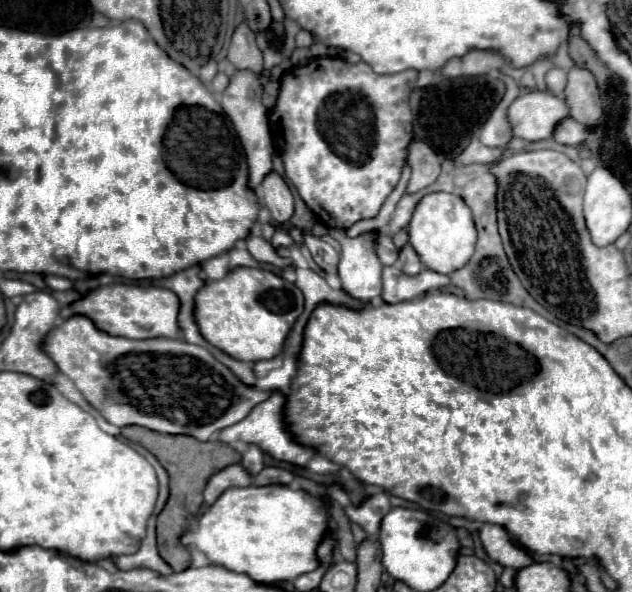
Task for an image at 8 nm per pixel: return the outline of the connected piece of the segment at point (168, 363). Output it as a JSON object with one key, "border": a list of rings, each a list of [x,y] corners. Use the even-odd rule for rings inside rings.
{"border":[[[75,314],[61,326],[49,330],[41,342],[43,352],[57,364],[59,372],[69,376],[83,398],[111,424],[123,428],[129,424],[145,426],[163,434],[187,434],[201,442],[207,442],[213,432],[241,422],[257,404],[265,402],[273,390],[259,390],[241,382],[225,364],[217,362],[213,354],[203,348],[185,342],[183,338],[153,338],[153,340],[129,340],[111,336],[99,330],[91,318]]]}

